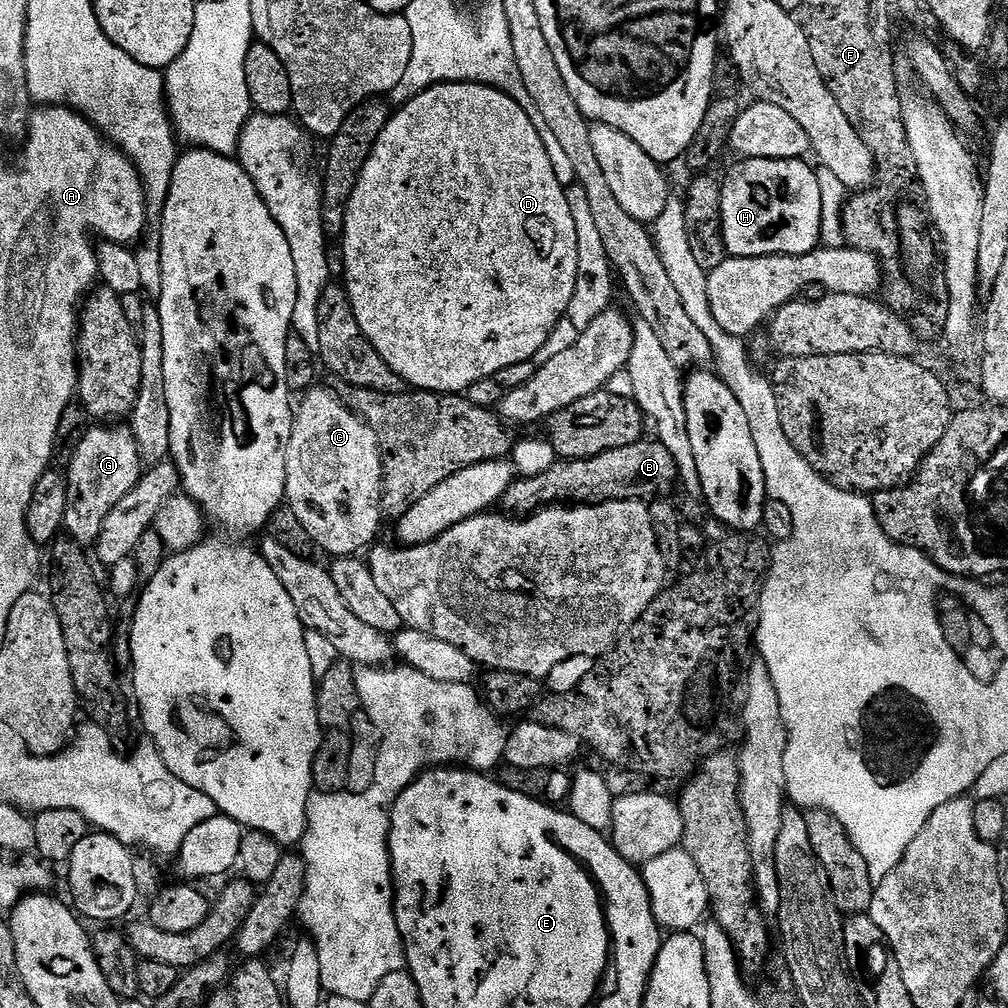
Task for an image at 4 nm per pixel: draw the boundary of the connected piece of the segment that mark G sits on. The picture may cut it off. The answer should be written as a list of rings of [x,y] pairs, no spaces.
[[[92,426],[69,460],[72,461],[66,467],[68,509],[63,531],[77,544],[92,546],[102,530],[102,522],[106,522],[106,514],[110,514],[140,480],[142,463],[138,446],[128,426]]]

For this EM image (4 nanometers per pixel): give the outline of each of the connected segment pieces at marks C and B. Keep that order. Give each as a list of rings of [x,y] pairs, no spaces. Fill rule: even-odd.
[[[320,387],[303,393],[304,401],[299,401],[294,412],[286,454],[286,504],[298,514],[298,522],[306,526],[306,534],[319,551],[329,552],[332,558],[355,557],[377,539],[376,531],[382,525],[380,443],[363,416],[347,408],[335,391]]]
[[[642,438],[630,446],[611,448],[590,458],[557,459],[556,464],[542,474],[513,479],[504,495],[502,508],[513,517],[523,518],[541,508],[556,506],[561,502],[572,506],[605,504],[615,500],[652,502],[657,498],[671,497],[671,492],[678,488],[679,478],[674,454],[670,454],[670,450],[666,450],[660,440]]]

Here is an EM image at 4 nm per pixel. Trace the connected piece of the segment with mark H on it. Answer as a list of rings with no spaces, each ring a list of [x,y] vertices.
[[[766,158],[741,159],[728,172],[728,177],[723,177],[720,185],[722,194],[722,234],[724,235],[724,245],[729,256],[801,256],[807,252],[815,252],[821,243],[820,227],[822,226],[822,199],[821,191],[818,188],[818,178],[816,168],[808,165],[807,159],[796,160],[767,160]]]

